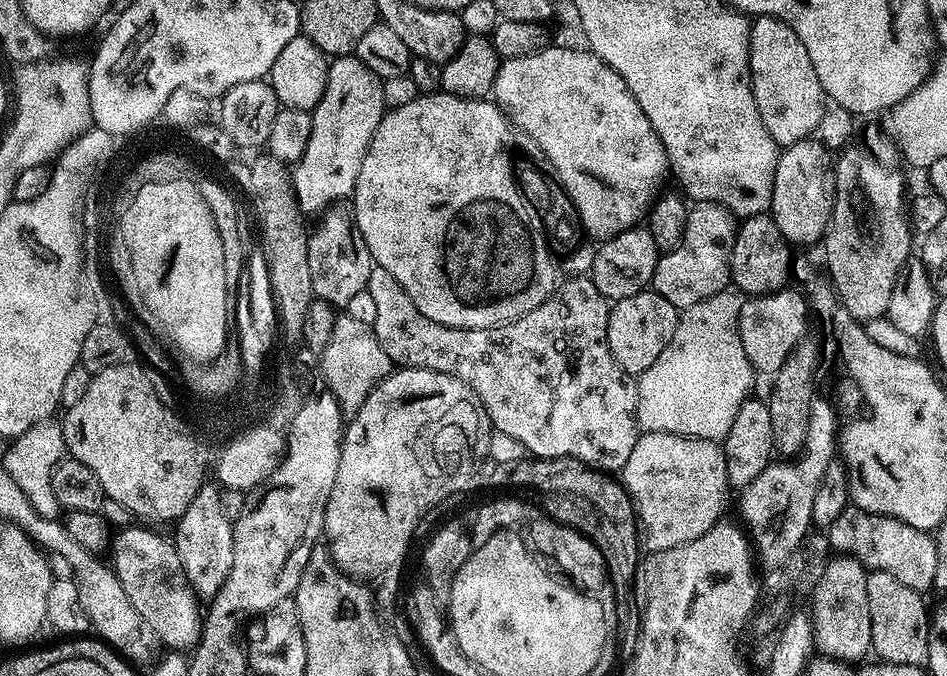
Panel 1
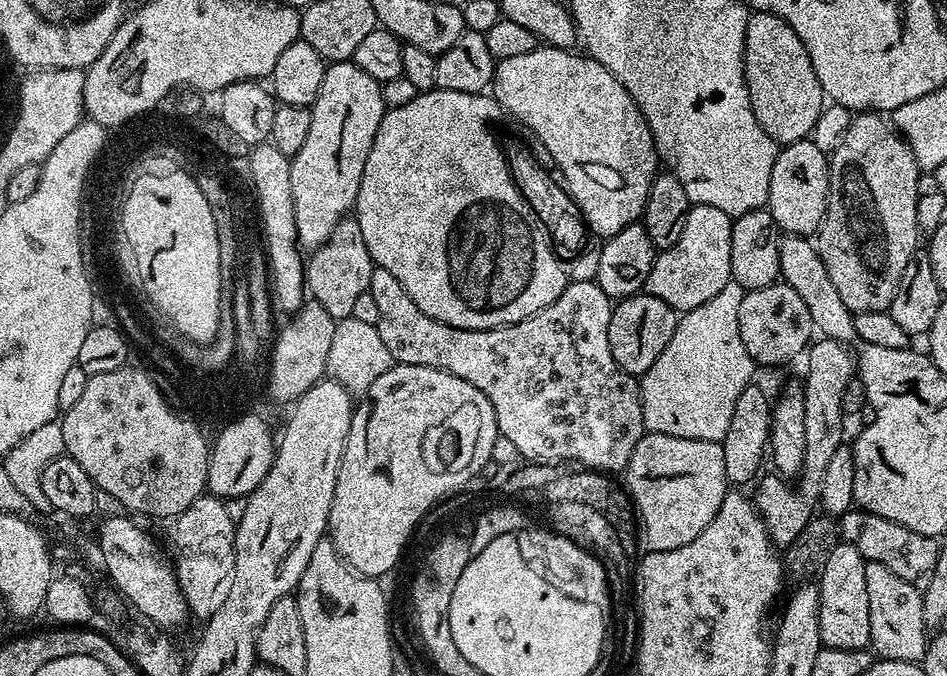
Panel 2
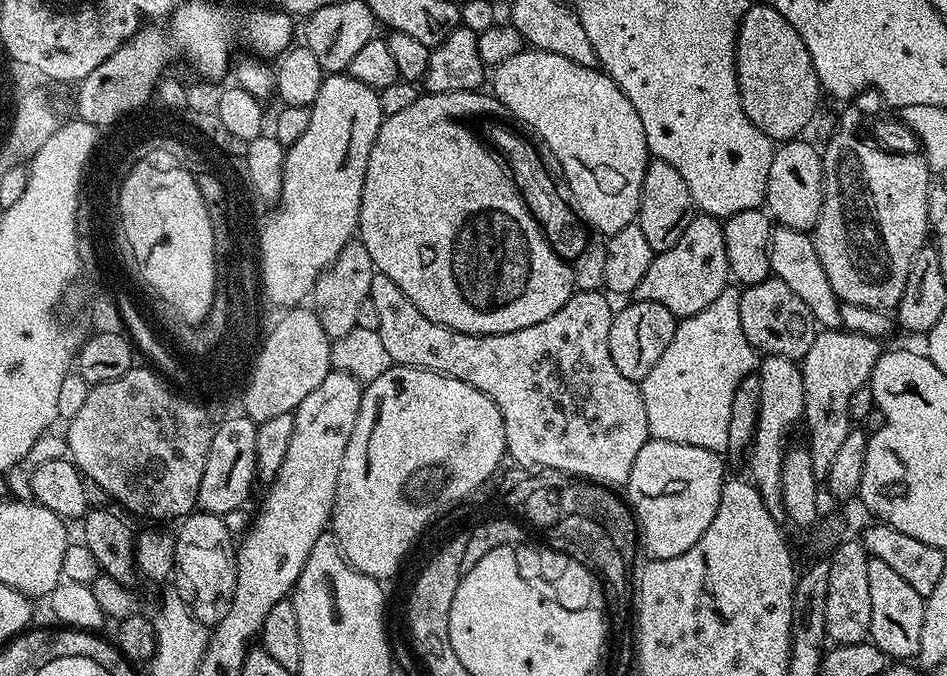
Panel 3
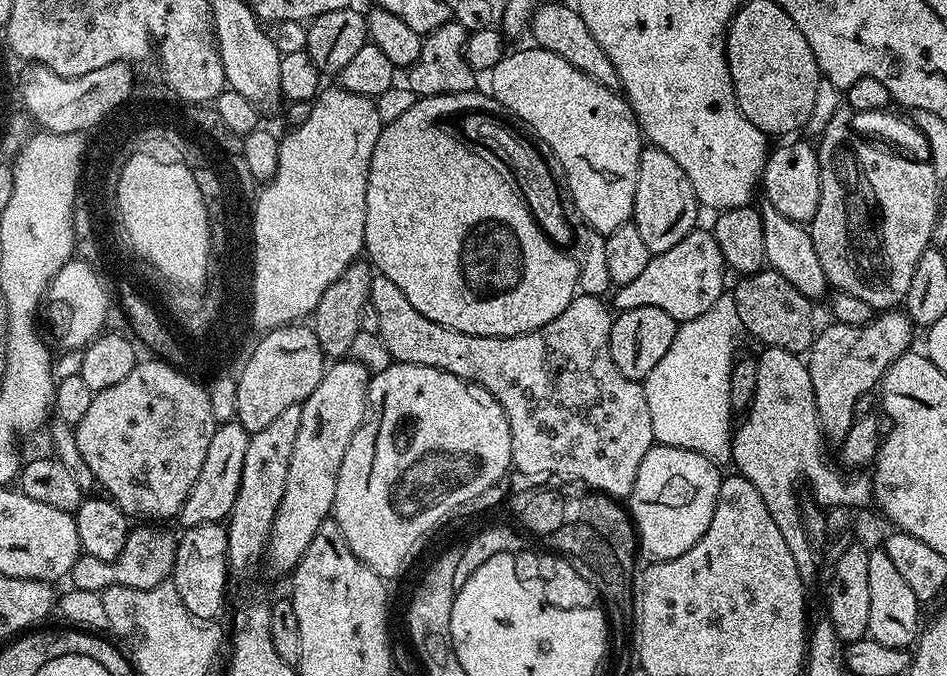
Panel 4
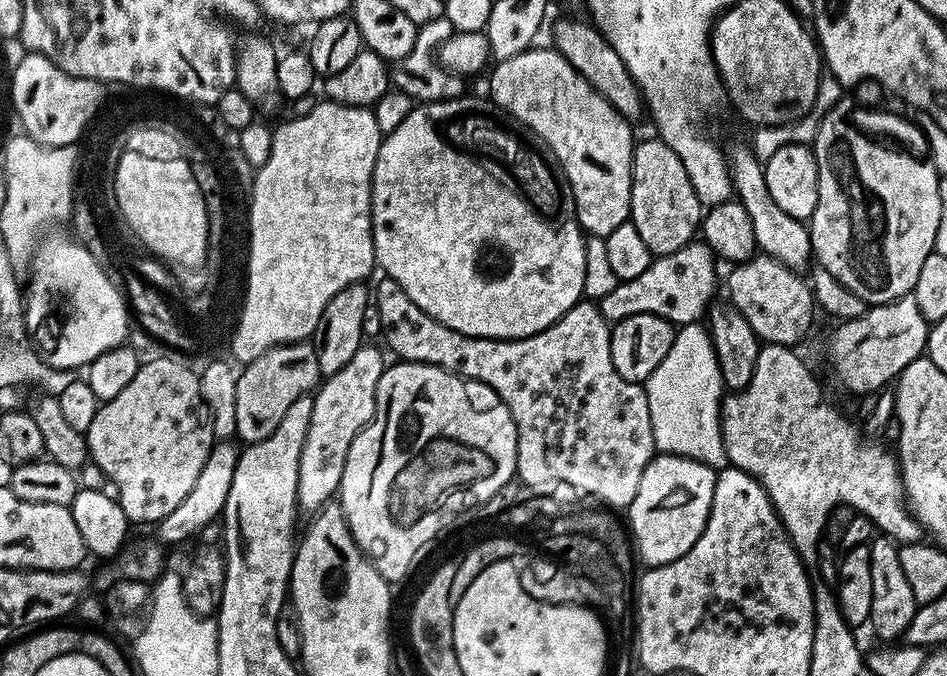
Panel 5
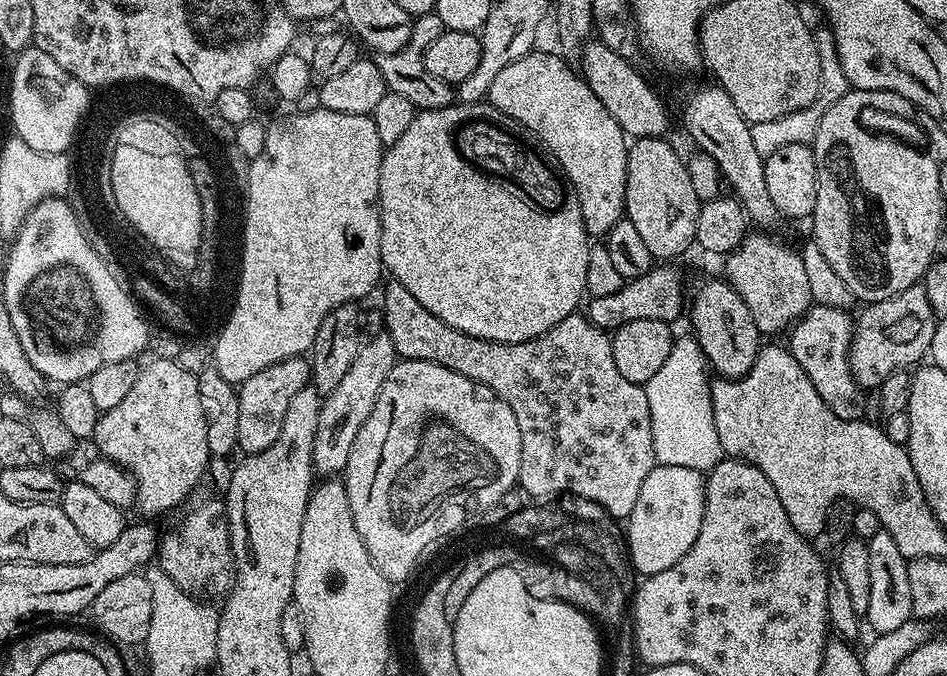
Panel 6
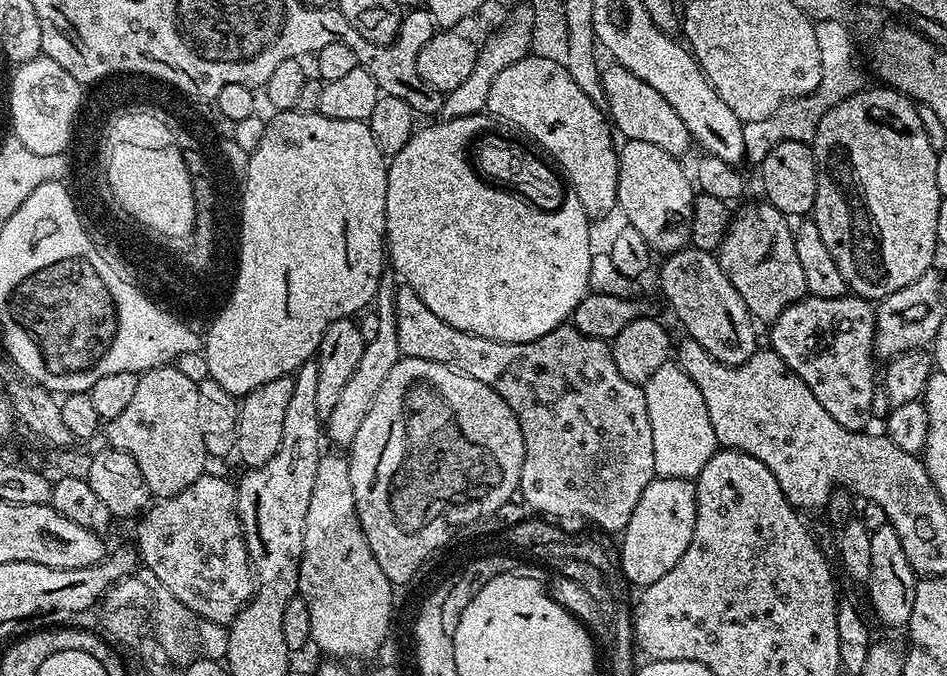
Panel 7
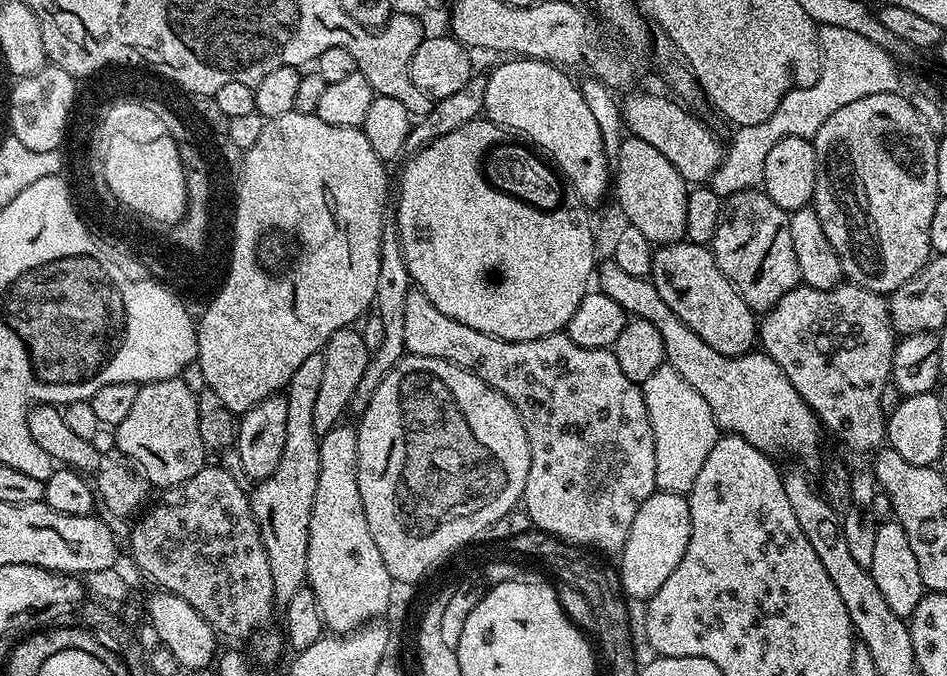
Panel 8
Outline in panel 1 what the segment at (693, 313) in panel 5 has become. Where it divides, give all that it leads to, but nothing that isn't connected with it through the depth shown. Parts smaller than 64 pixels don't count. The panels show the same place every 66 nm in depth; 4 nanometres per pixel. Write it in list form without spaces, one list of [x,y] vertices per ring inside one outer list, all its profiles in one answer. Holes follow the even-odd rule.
[[[695,201],[688,209],[686,234],[682,234],[682,242],[674,250],[663,253],[660,261],[656,263],[650,285],[651,291],[662,294],[676,309],[683,310],[729,287],[737,227],[737,217],[730,209],[724,208],[721,204],[715,204],[713,201]]]

